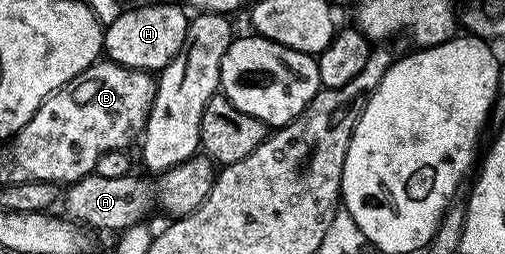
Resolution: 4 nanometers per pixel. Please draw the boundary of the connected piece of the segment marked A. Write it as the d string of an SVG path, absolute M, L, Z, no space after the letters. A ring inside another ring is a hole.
M196 153L181 165L162 172L155 187L147 179L138 179L135 173L125 177L101 177L97 174L86 175L83 179L74 180L68 191L61 195L62 214L76 223L99 231L115 231L122 233L126 227L144 222L148 217L147 210L154 205L155 199L163 206L167 217L178 217L193 213L205 197L209 197L209 189L215 184L217 167L206 154Z

